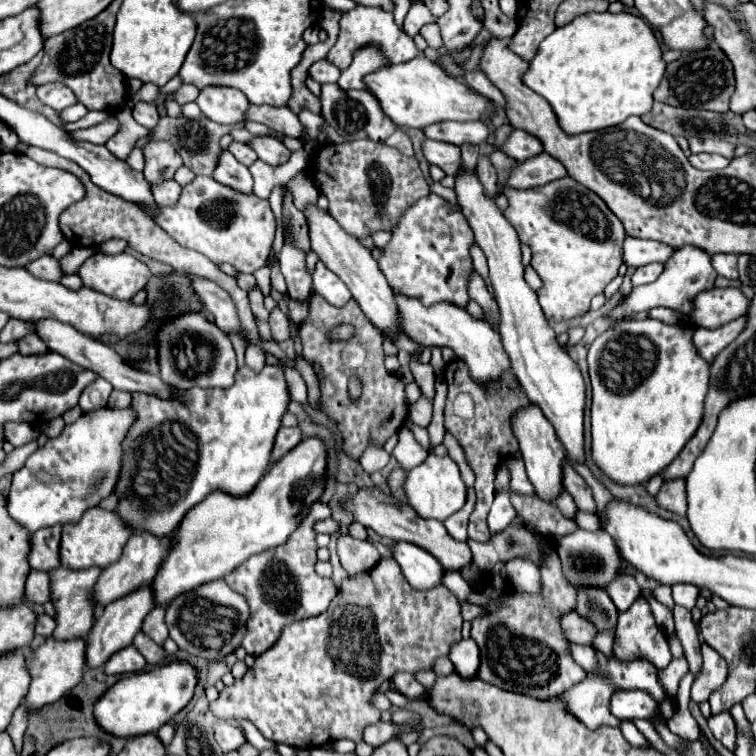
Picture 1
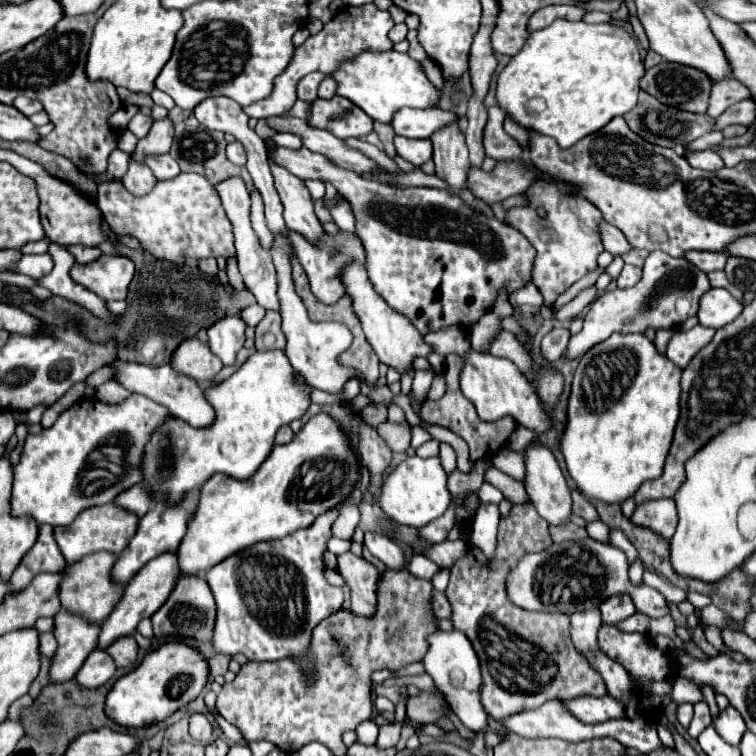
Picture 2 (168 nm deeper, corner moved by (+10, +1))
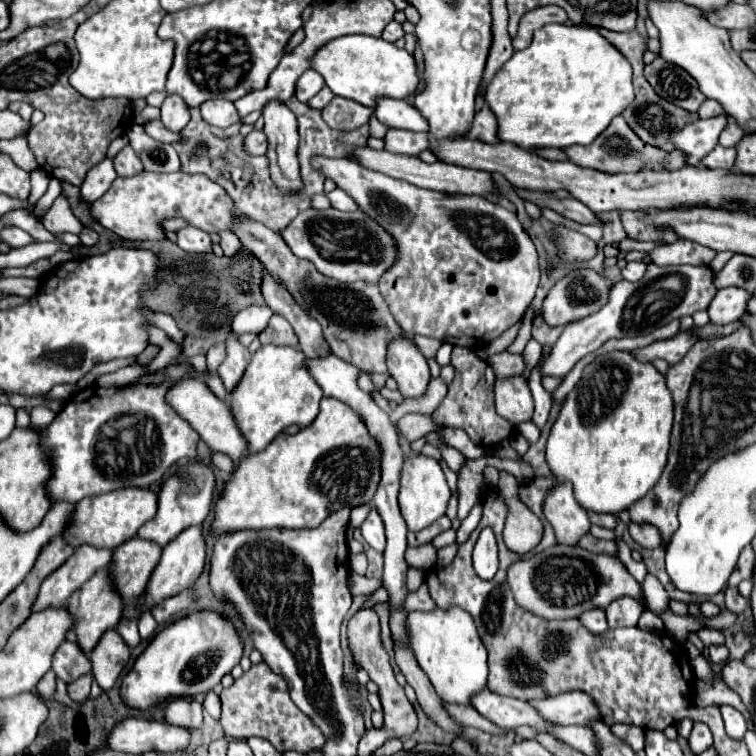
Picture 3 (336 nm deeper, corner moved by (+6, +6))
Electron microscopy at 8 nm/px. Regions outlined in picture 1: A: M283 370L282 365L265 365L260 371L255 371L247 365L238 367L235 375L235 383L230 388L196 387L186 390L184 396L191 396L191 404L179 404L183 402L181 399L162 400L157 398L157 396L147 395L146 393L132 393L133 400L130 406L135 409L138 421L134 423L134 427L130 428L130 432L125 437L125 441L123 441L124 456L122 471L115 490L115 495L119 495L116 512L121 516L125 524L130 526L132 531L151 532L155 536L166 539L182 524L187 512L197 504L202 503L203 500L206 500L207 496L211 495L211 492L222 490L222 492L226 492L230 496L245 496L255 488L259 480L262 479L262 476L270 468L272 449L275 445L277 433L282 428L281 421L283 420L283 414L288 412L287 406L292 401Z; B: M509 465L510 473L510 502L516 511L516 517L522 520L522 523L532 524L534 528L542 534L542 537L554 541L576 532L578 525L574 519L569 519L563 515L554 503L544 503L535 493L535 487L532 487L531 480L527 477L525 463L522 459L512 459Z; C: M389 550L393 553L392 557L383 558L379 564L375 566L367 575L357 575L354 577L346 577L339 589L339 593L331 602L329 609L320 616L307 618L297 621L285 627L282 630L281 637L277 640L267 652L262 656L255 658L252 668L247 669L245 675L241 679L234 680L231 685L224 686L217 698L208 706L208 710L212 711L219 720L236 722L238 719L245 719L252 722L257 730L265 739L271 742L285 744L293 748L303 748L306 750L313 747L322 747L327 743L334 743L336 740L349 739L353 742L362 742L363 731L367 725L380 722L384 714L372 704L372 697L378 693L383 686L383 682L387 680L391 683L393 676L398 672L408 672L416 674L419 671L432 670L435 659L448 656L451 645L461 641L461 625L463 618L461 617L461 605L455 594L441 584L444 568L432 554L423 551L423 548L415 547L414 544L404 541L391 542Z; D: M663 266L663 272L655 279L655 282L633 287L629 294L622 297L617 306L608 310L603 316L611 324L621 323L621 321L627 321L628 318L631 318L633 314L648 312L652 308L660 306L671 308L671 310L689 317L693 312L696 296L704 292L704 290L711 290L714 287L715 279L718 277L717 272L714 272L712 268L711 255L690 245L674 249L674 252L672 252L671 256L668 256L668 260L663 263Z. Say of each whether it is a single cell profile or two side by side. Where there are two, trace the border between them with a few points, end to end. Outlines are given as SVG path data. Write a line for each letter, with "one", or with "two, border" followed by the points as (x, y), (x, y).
A: one
B: two, border (510, 493), (522, 492), (535, 496)
C: two, border (392, 556), (404, 578), (414, 588), (426, 590), (436, 584), (440, 584)
D: one

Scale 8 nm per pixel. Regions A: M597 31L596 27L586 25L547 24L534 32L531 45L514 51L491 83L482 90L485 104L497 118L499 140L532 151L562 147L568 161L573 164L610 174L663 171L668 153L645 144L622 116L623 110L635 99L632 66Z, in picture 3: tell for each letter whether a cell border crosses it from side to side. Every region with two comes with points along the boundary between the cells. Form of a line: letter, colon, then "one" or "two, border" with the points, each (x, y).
A: two, border (621, 115), (617, 115), (589, 143), (573, 144), (563, 148)

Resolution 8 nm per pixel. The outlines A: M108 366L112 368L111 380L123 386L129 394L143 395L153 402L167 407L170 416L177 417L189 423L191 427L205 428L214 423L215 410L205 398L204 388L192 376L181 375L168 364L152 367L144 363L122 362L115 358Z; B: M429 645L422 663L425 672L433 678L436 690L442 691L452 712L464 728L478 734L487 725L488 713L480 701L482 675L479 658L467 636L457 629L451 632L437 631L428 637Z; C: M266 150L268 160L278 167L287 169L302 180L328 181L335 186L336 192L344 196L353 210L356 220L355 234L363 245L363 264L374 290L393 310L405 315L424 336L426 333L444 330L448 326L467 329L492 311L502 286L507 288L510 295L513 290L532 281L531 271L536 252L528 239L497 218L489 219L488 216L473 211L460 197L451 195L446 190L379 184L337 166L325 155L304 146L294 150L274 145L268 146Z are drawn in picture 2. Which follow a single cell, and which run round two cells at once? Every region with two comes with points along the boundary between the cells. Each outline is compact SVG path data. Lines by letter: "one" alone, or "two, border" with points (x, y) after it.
A: one
B: one
C: one

